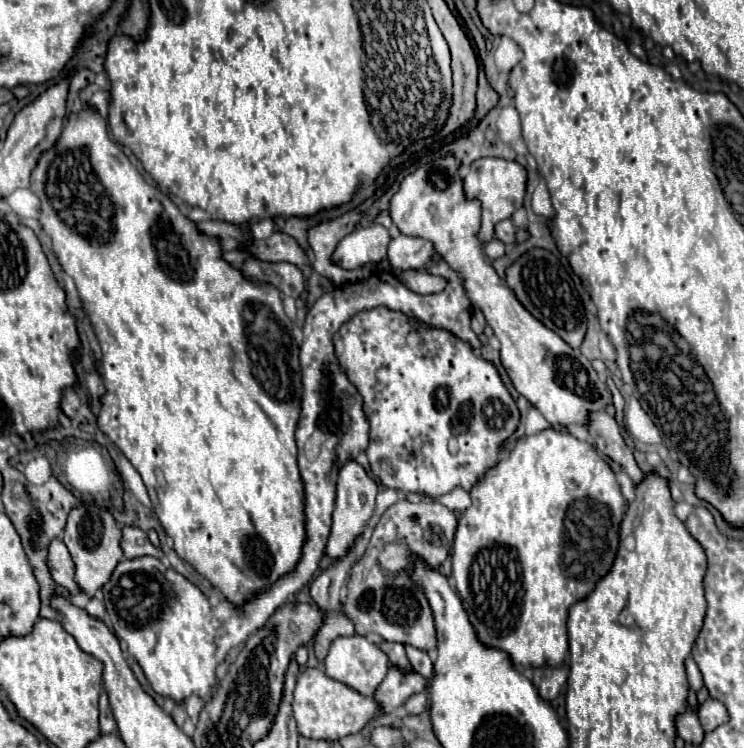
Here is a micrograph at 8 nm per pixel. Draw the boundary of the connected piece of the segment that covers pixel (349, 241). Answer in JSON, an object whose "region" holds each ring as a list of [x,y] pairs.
{"region":[[[372,223],[370,227],[354,229],[348,233],[334,251],[334,263],[342,269],[356,269],[366,263],[380,263],[386,257],[386,247],[390,243],[388,229]]]}

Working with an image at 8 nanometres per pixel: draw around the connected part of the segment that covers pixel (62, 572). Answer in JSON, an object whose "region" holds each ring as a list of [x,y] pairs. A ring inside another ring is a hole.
{"region":[[[54,539],[54,541],[50,543],[48,565],[50,565],[50,569],[52,569],[52,579],[54,579],[60,587],[68,589],[72,595],[80,593],[80,587],[78,587],[76,581],[74,581],[74,561],[72,561],[66,545],[64,545],[62,541],[58,541],[58,539]]]}

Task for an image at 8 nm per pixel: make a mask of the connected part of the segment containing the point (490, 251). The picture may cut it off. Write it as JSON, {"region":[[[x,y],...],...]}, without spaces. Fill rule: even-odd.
{"region":[[[493,239],[484,246],[485,254],[492,260],[500,258],[505,254],[505,245],[497,240]]]}

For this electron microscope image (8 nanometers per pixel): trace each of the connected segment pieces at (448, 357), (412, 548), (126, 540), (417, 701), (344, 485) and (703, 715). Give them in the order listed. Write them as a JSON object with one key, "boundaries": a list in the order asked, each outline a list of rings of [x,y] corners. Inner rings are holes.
{"boundaries":[[[[376,307],[370,311],[362,311],[362,313],[354,315],[348,323],[344,323],[344,327],[340,327],[340,331],[334,335],[334,347],[336,347],[336,357],[340,359],[340,367],[344,367],[346,375],[348,375],[348,381],[358,389],[358,393],[364,399],[364,413],[366,413],[366,419],[370,425],[370,431],[368,431],[370,443],[366,447],[366,455],[370,459],[370,469],[380,479],[380,483],[388,489],[400,489],[404,493],[424,493],[428,497],[440,497],[444,493],[450,493],[456,487],[470,491],[476,485],[476,481],[486,473],[486,469],[496,465],[498,449],[500,449],[502,441],[506,441],[514,433],[514,429],[518,427],[520,411],[518,411],[514,399],[510,397],[508,389],[504,387],[496,367],[490,361],[476,357],[472,353],[472,347],[468,343],[456,339],[450,331],[428,327],[428,325],[424,325],[424,323],[420,323],[420,321],[400,313],[400,311]]],[[[436,499],[398,501],[384,511],[372,531],[366,553],[352,565],[352,573],[346,583],[348,595],[342,613],[354,623],[358,635],[376,633],[386,641],[408,643],[422,651],[436,647],[432,609],[424,591],[408,579],[408,569],[412,567],[412,555],[424,557],[430,567],[438,569],[452,549],[456,525],[456,515]]],[[[122,527],[122,551],[124,551],[124,557],[126,559],[134,559],[134,557],[140,557],[140,555],[152,555],[152,557],[162,557],[162,549],[154,547],[150,541],[148,541],[148,535],[138,529],[138,527]]],[[[412,695],[408,701],[406,701],[406,713],[408,715],[418,715],[418,713],[422,713],[424,709],[426,709],[426,705],[428,703],[424,703],[424,695]]],[[[348,461],[346,465],[340,467],[338,481],[336,481],[336,507],[332,515],[332,531],[326,547],[326,553],[330,555],[330,559],[344,557],[344,551],[348,551],[354,539],[366,529],[366,523],[374,511],[376,493],[378,493],[376,483],[366,475],[366,471],[356,461]]],[[[706,699],[706,703],[698,709],[698,717],[700,717],[704,731],[714,731],[718,725],[728,721],[726,707],[714,699]]]]}

